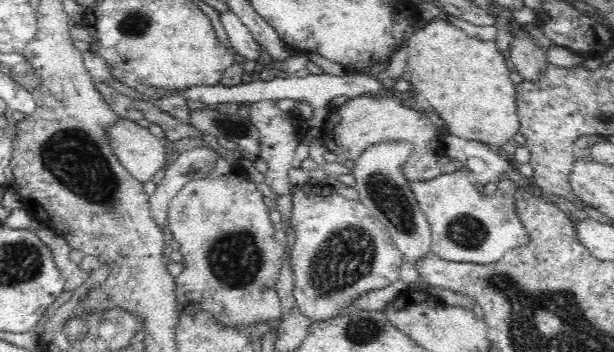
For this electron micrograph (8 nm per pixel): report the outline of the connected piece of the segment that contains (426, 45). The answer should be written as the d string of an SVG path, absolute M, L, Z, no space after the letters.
M433 18L424 22L408 39L407 61L405 69L412 74L410 86L443 119L449 133L482 141L490 147L500 150L513 135L519 131L520 121L516 106L516 85L509 78L510 71L505 64L505 57L497 48L497 43L485 41L467 35L461 28L446 20Z

